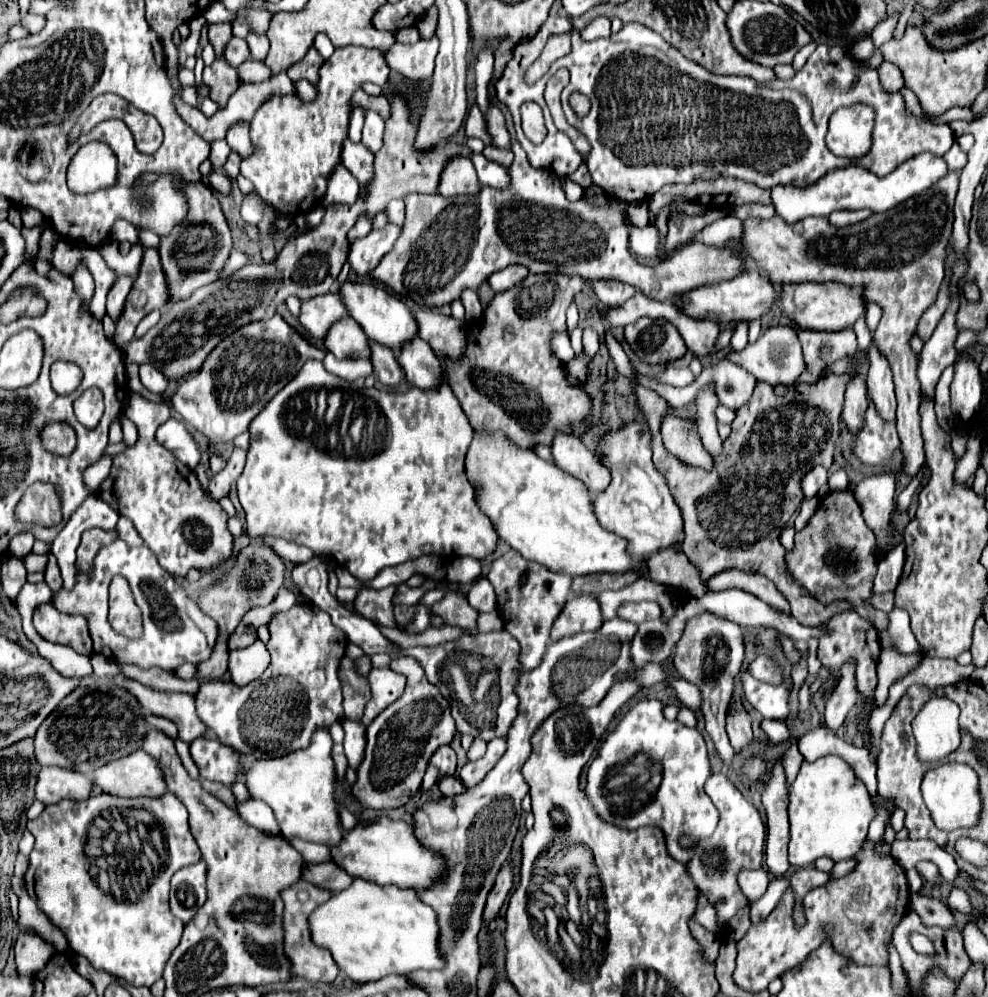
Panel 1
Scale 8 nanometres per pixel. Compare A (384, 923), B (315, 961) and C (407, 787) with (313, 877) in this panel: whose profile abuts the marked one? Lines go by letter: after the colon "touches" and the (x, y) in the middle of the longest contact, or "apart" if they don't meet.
A: touches (345, 888)
B: touches (316, 885)
C: apart

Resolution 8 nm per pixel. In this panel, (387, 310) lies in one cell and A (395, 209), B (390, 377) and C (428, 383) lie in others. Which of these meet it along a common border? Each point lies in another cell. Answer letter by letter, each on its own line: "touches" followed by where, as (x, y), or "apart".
A: apart
B: touches (384, 346)
C: touches (408, 343)

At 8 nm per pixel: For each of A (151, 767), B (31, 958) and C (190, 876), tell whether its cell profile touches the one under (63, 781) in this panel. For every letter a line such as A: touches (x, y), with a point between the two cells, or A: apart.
A: touches (95, 783)
B: apart
C: apart

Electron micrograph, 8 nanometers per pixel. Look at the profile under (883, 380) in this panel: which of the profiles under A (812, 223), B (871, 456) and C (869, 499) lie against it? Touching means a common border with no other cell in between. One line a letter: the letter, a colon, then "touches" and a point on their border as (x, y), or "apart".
A: touches (892, 379)
B: touches (880, 416)
C: apart

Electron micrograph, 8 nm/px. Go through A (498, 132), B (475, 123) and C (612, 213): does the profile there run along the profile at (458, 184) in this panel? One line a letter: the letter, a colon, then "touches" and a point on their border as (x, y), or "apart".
A: apart
B: apart
C: touches (459, 194)

